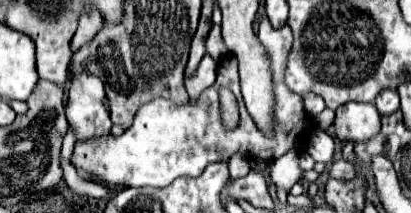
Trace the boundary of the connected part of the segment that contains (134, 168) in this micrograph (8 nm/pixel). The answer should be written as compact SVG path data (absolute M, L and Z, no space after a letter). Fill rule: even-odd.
M261 18L257 36L260 42L266 46L268 50L268 57L270 60L270 68L272 72L272 78L274 82L274 92L276 92L276 136L274 138L266 138L256 126L254 126L254 120L250 118L250 114L246 112L244 108L244 102L242 102L242 94L240 94L240 84L238 84L238 62L234 56L226 56L218 68L218 78L214 82L214 86L210 86L208 90L202 92L202 96L198 98L196 104L184 104L184 106L176 106L172 104L170 100L164 100L164 98L156 98L154 102L148 102L144 104L136 118L134 118L134 124L124 130L124 134L120 136L106 136L106 138L90 138L90 142L76 142L74 146L74 152L72 152L72 164L84 172L88 172L92 178L96 180L102 180L106 184L116 184L116 186L124 186L124 188L130 188L130 186L156 186L156 188L162 188L162 186L168 186L172 180L180 178L180 176L200 176L204 172L204 168L210 164L210 162L222 162L222 160L228 160L232 154L240 152L244 154L244 158L248 160L254 160L254 158L264 158L268 162L280 158L282 154L286 154L290 148L300 148L302 152L302 146L304 146L304 138L306 138L306 132L310 128L310 120L306 118L306 112L304 112L304 106L302 106L302 98L298 94L294 94L284 81L284 71L287 64L287 56L292 49L293 34L290 30L290 26L282 26L282 28L272 28L270 20L268 18ZM218 88L230 88L232 94L236 96L236 102L240 106L240 122L236 128L232 130L226 130L224 124L222 124L222 118L220 118L220 102L218 102Z

